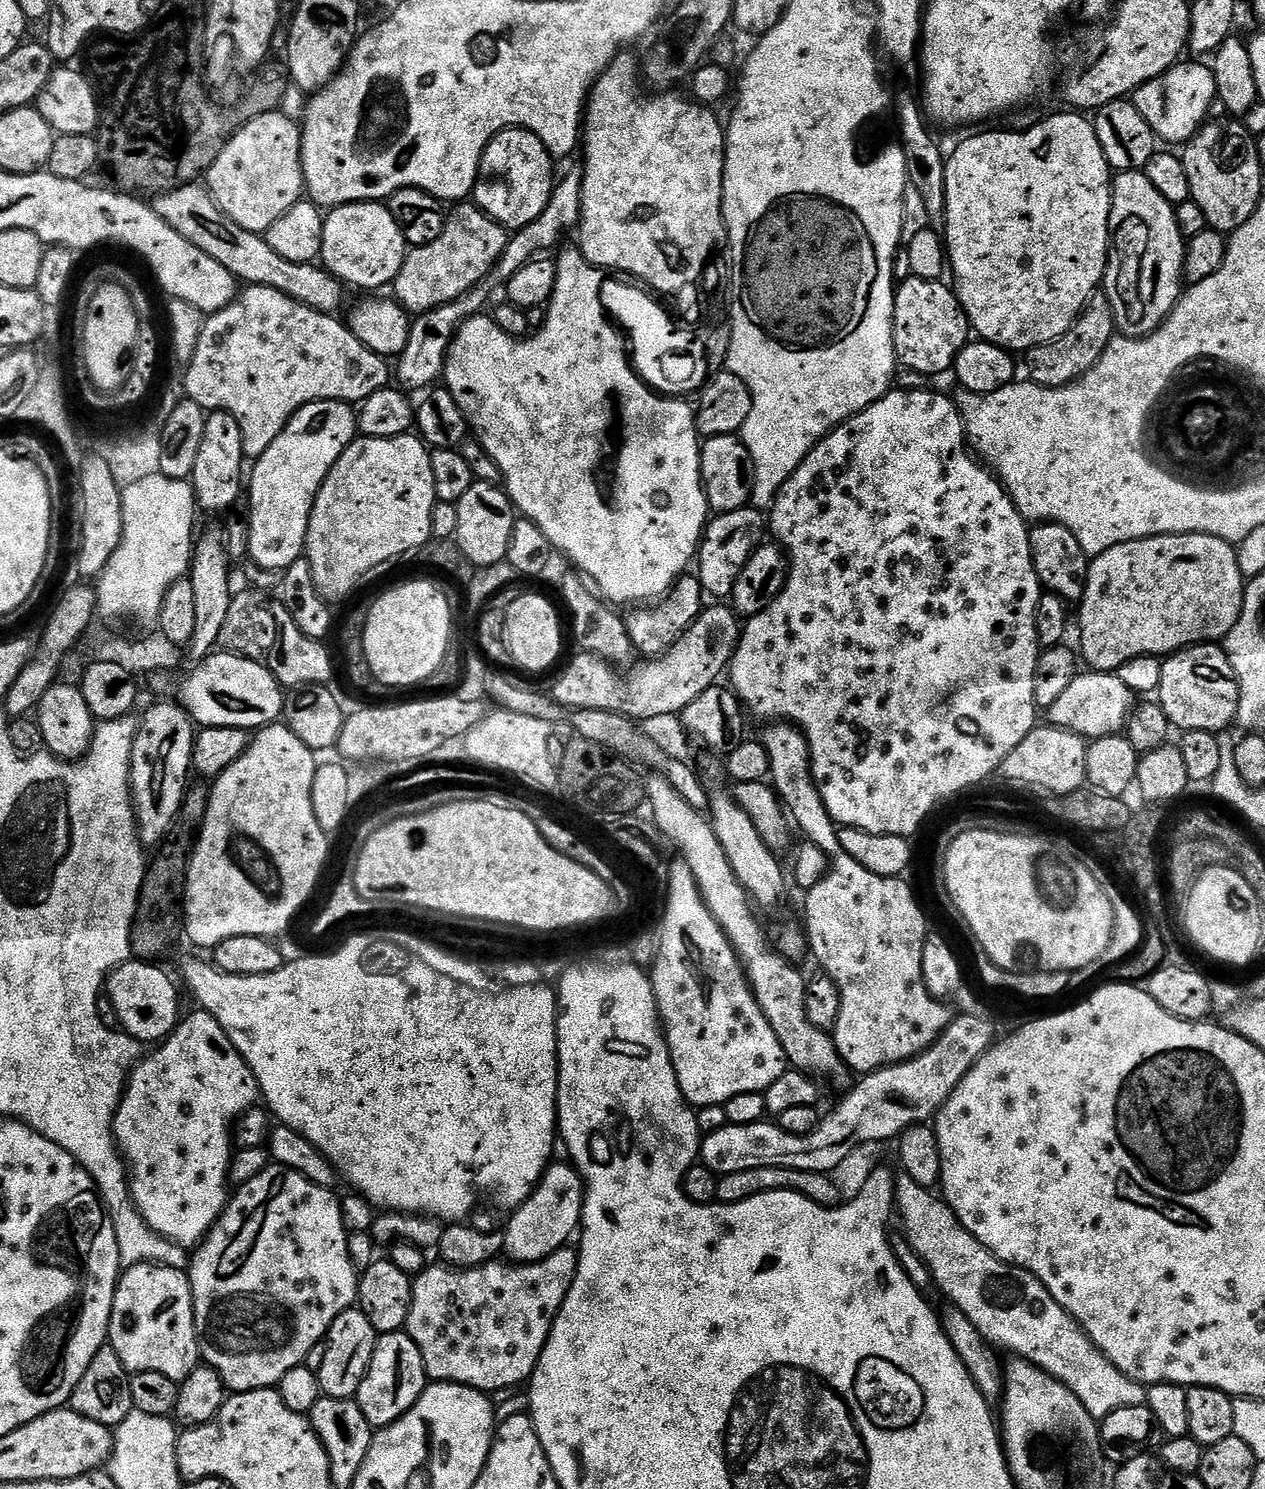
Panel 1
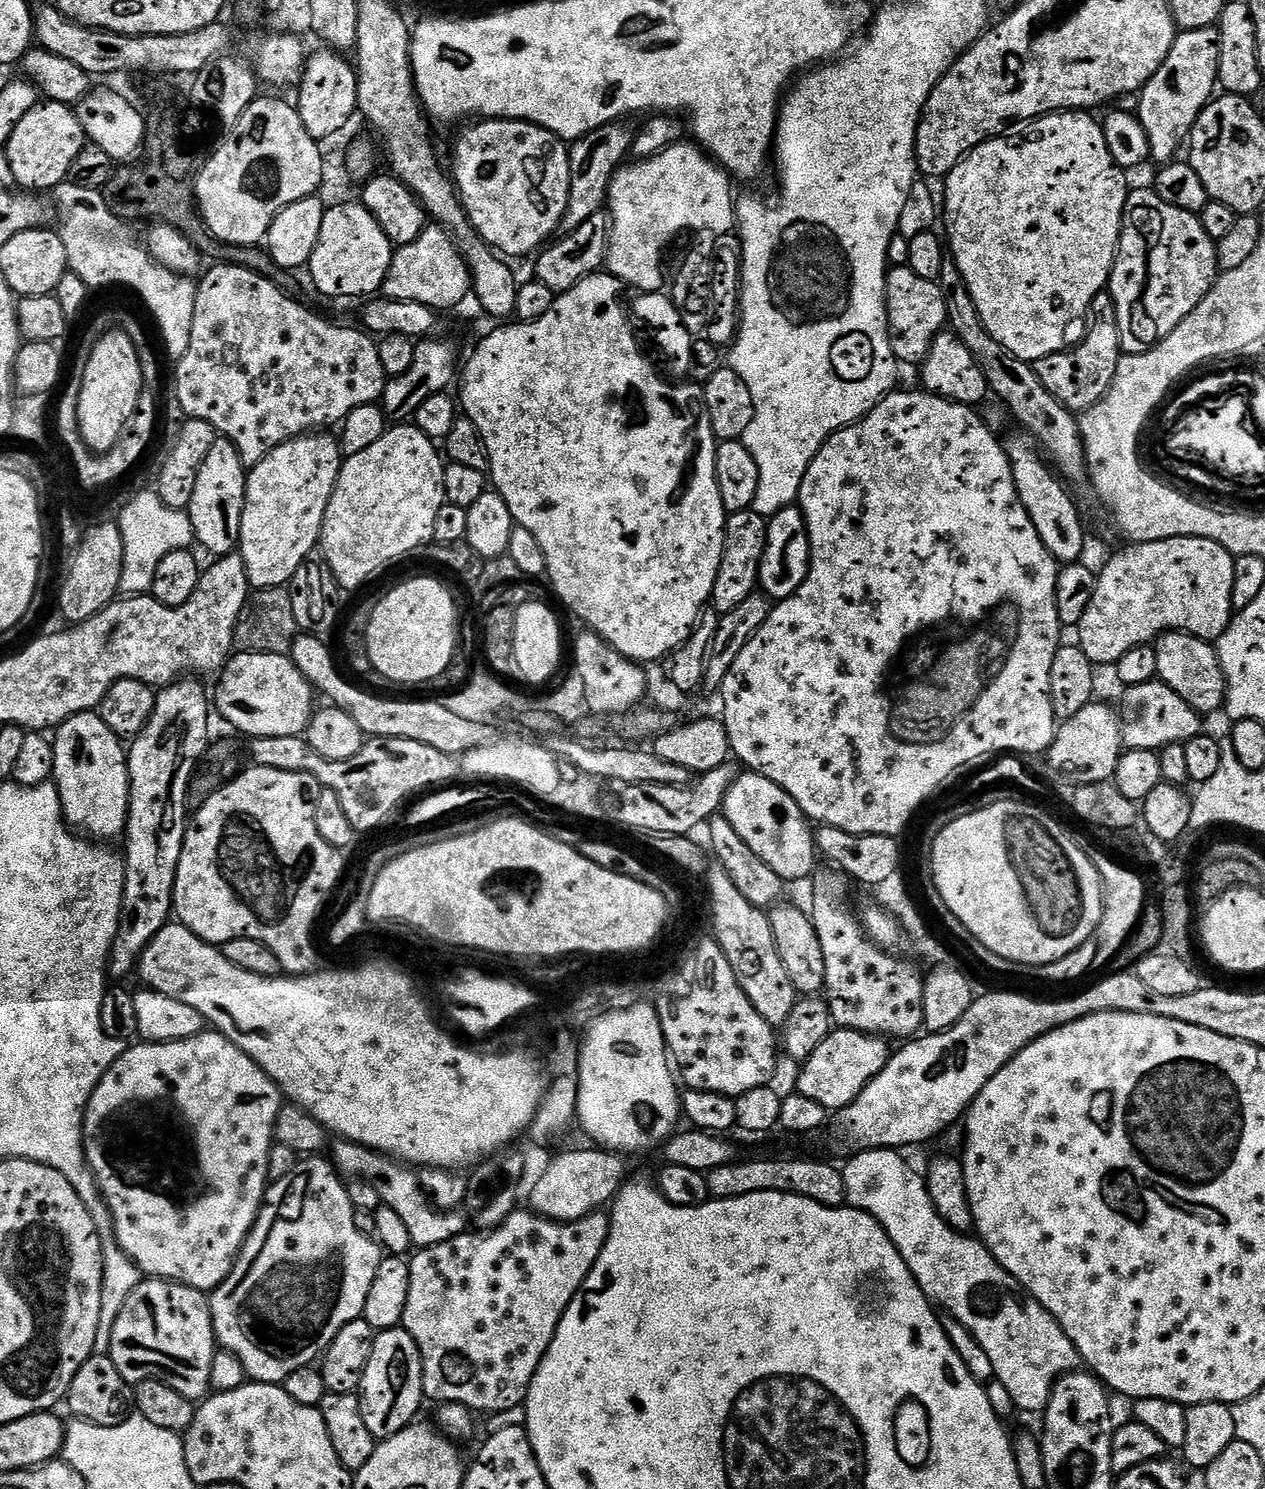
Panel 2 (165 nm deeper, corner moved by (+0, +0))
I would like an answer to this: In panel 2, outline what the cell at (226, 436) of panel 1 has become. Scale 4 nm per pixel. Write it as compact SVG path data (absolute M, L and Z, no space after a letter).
M216 439L206 462L202 462L202 470L198 470L198 482L194 485L194 495L190 497L190 506L186 509L195 543L201 544L206 551L213 552L213 557L229 556L231 552L237 551L247 485L246 465L234 442Z

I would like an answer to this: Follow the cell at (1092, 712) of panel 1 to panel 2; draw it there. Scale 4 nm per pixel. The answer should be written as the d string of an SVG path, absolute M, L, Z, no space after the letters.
M1158 678L1139 684L1133 688L1124 688L1124 712L1122 708L1122 735L1124 748L1128 750L1150 750L1151 752L1170 746L1184 744L1190 738L1201 735L1201 713L1194 711L1170 686Z

